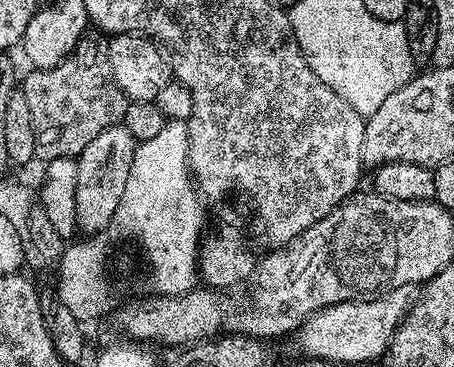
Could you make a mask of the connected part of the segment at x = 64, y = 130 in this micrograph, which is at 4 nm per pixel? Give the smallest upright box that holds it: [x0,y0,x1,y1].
[20,31,128,163]

